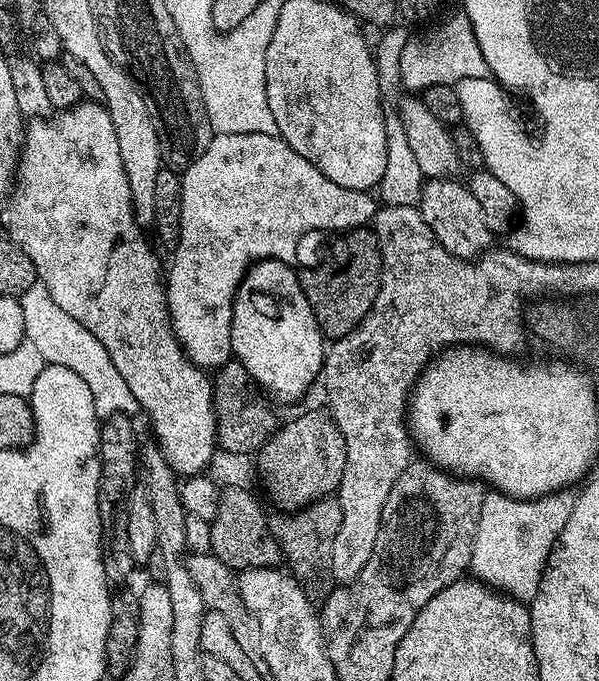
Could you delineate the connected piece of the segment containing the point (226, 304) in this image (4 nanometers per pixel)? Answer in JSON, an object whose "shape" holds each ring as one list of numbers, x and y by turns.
{"shape":[[216,134,213,135,210,146,198,157,192,165,182,172,182,226,180,227,180,241,171,253,172,265,166,268,166,291,168,294,168,315,172,317,172,333,176,341,184,349,185,356,205,370,221,368,227,360,233,359,232,350,232,303,236,297,240,283,248,269,258,260,282,260,295,261,296,251,300,248,300,239,311,232,332,232,331,234,343,234,353,228,362,228,371,225,375,221,378,204,371,200,368,192,350,190,346,186,338,186,338,182,330,182,322,170,315,168,302,154,298,154,278,134]]}

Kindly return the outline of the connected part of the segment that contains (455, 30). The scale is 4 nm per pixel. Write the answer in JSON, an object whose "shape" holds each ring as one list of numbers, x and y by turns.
{"shape":[[463,14,446,17,441,24,410,37,400,48,400,80,412,94,424,94,427,88,440,88,443,84,456,86,466,76,488,75,488,64,472,35,472,23]]}

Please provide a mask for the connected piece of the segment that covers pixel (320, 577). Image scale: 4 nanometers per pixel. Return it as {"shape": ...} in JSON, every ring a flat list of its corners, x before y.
{"shape":[[335,495,323,496,315,500,309,508,299,512,269,515,268,525,272,536,283,546,282,556,288,565,287,571,300,584,300,589,313,602,323,602,337,583,334,570,334,550,332,543,338,534,338,526,342,526,342,506]]}

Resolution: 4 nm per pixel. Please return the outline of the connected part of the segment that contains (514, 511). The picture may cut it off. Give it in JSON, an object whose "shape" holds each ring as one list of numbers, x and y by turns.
{"shape":[[489,491,482,502,482,514,478,518,478,534,474,538,474,550,470,572,481,584,503,592,505,596,521,602,531,602,538,594,550,550,570,518,573,493,551,492,537,500,515,500,505,492]]}

